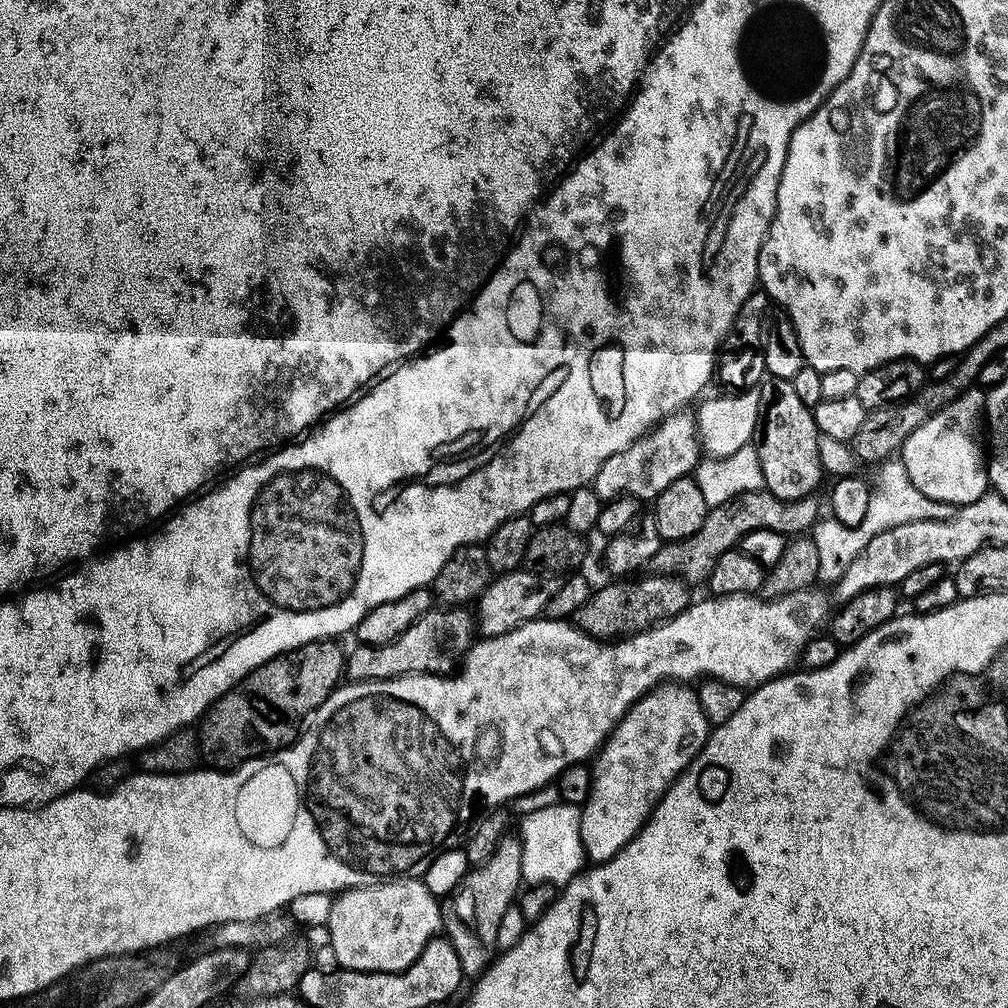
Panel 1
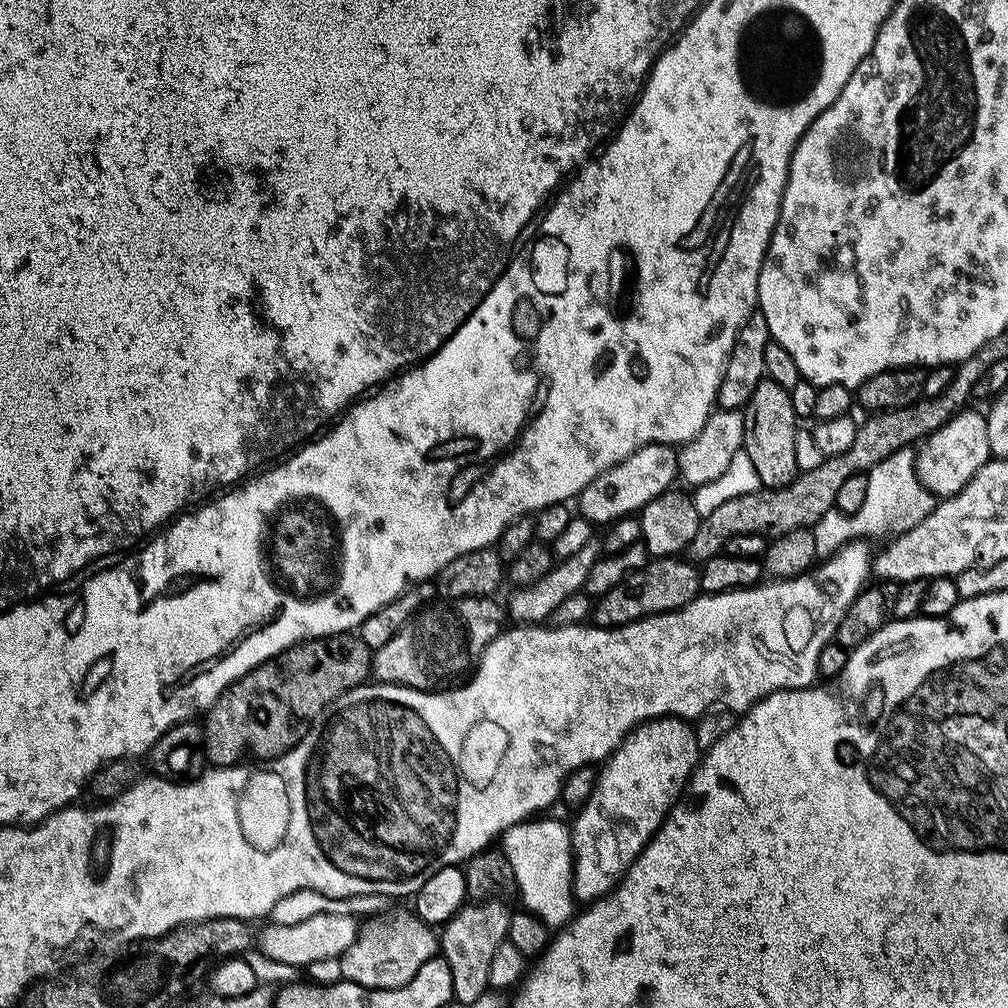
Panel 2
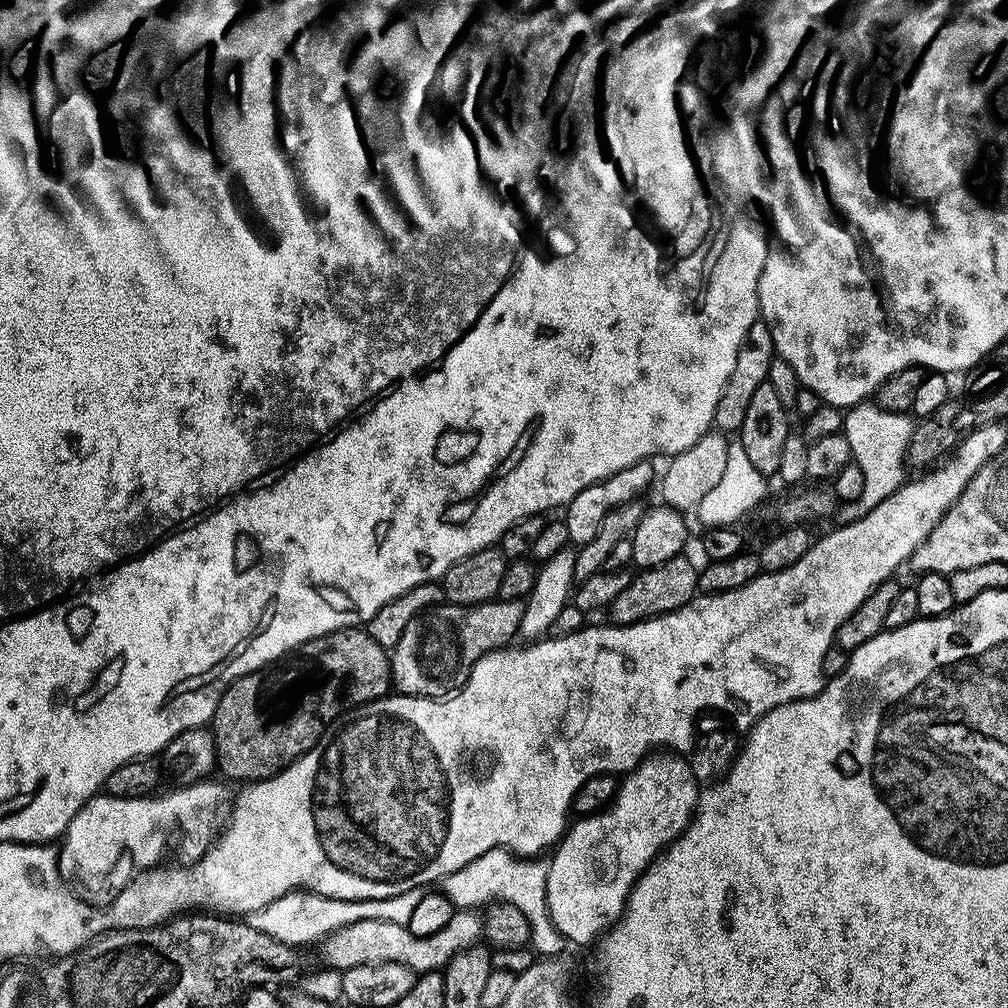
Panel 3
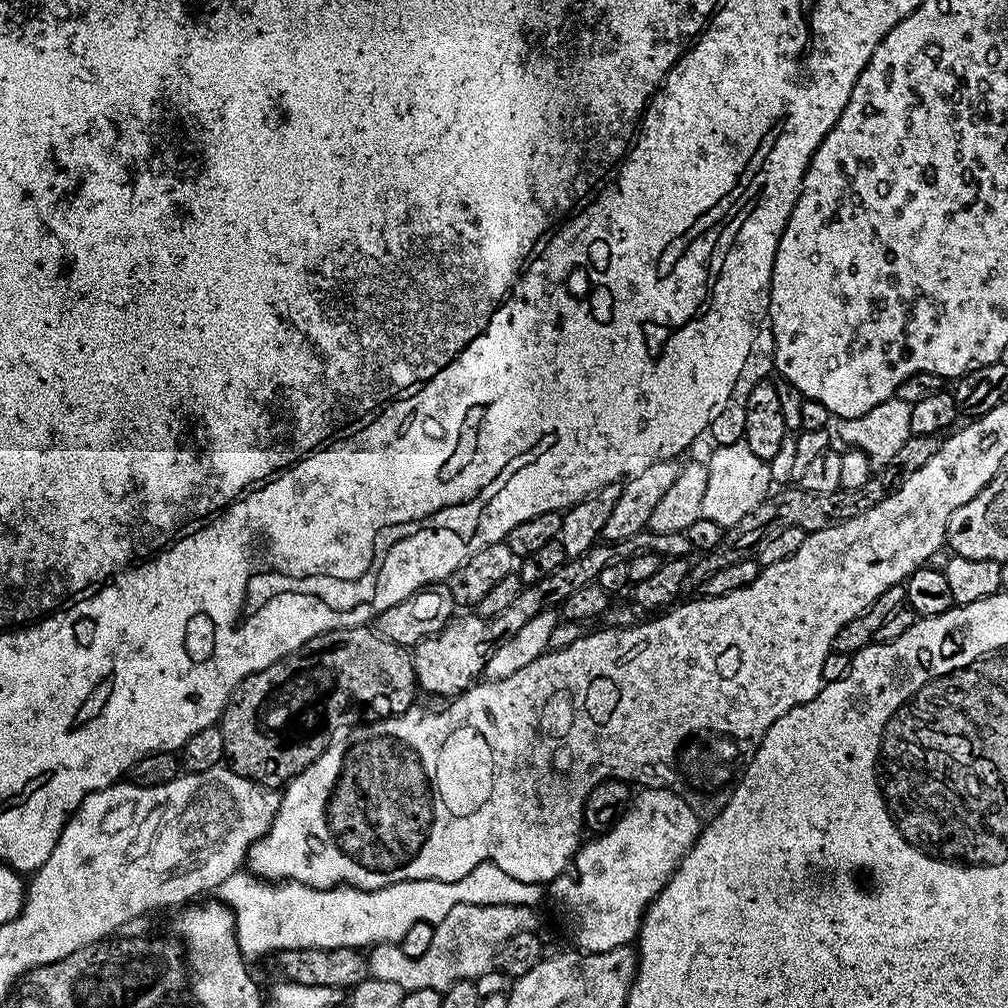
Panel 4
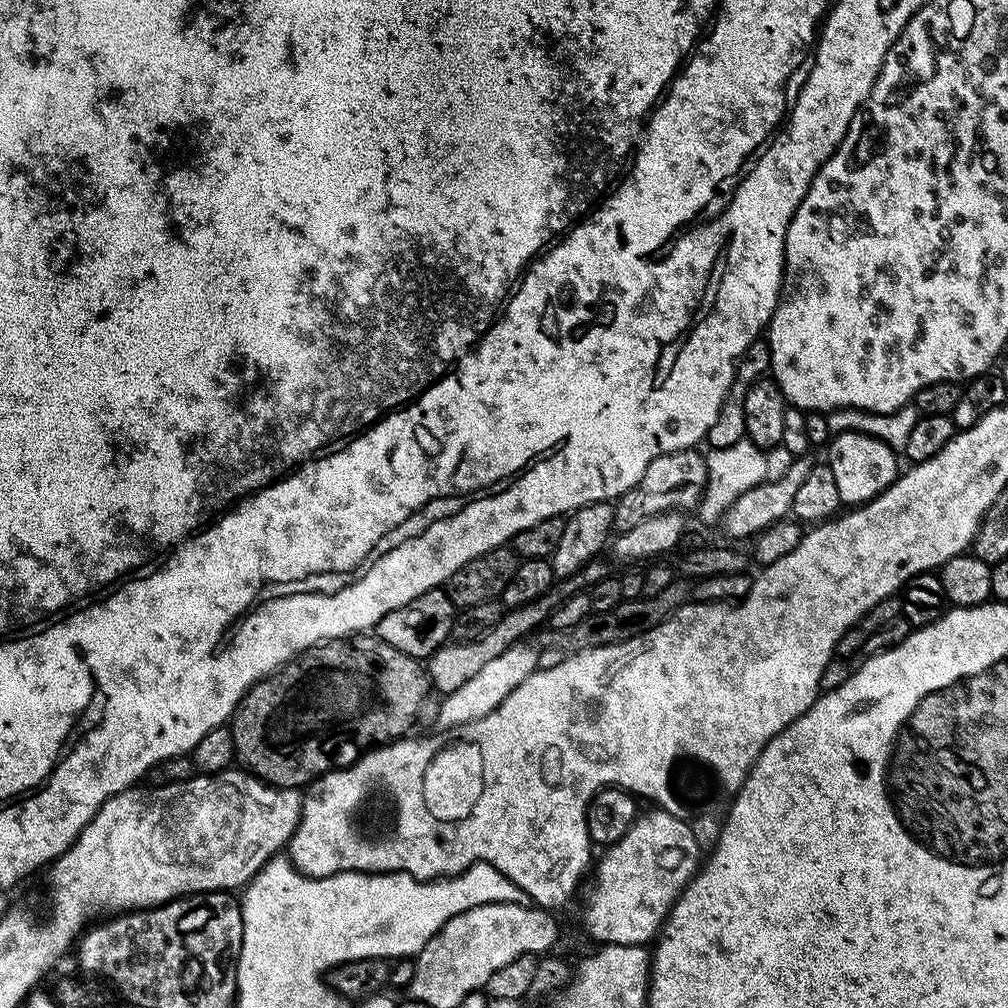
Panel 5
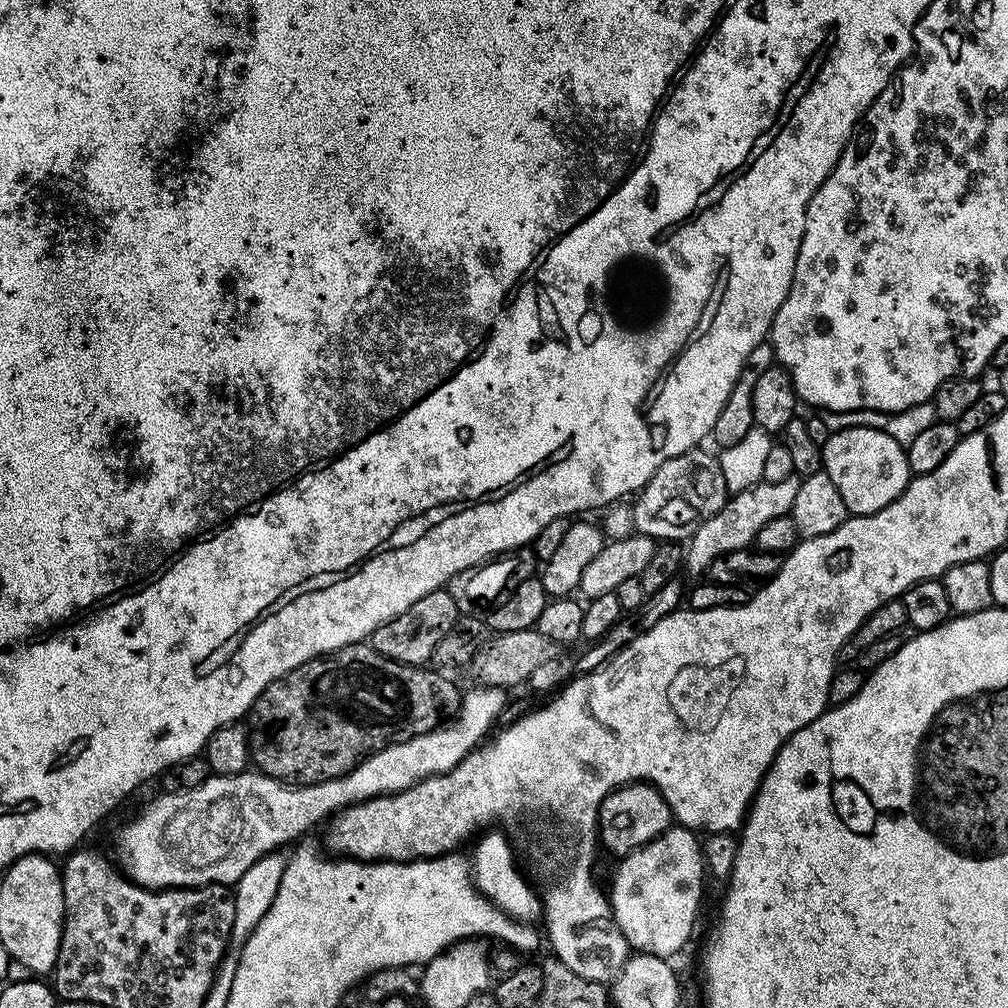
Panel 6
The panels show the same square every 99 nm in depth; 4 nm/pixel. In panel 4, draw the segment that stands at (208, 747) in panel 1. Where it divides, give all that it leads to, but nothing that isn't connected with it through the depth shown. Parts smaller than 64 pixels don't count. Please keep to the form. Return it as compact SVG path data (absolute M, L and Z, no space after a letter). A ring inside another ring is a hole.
M368 626L339 628L338 630L323 632L321 636L314 637L313 640L306 642L298 650L286 654L278 662L266 666L266 670L258 670L254 674L250 674L232 691L232 697L228 699L228 704L224 707L224 712L220 715L218 721L218 727L222 734L224 760L227 767L231 768L233 772L237 772L242 778L253 780L254 783L262 784L264 787L273 790L283 789L288 781L293 780L298 774L302 774L302 770L306 770L306 766L313 764L328 749L328 743L331 742L334 734L341 730L354 728L358 724L373 720L384 720L388 716L402 714L407 708L413 707L415 700L412 699L415 696L418 696L418 685L412 670L412 659L405 649L399 648L397 644L386 642Z

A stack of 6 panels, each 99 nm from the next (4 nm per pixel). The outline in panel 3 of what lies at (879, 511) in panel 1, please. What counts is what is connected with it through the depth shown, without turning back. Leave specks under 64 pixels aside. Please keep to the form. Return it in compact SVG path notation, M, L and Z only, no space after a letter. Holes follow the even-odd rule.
M874 402L855 404L843 413L842 431L846 442L850 442L852 459L860 468L864 479L864 493L844 508L845 521L851 522L858 516L865 516L870 510L874 510L874 506L878 506L905 483L906 457L913 427L914 420L911 415L903 412L887 412Z

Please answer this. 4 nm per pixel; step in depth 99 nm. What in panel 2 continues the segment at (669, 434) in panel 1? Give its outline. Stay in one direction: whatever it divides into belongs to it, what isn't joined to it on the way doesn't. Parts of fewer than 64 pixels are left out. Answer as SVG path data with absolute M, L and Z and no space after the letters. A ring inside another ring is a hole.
M644 444L636 449L634 454L627 456L622 462L610 466L594 482L580 491L579 515L593 526L599 524L612 524L623 516L639 513L641 508L647 506L658 494L669 491L672 484L678 480L677 449L666 444Z

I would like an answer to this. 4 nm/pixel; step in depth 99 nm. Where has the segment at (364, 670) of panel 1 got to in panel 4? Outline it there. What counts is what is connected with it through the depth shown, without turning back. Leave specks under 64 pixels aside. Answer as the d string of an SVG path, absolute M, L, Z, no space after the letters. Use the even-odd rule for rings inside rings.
M648 530L643 533L642 539L623 540L621 544L614 545L602 542L592 547L589 552L583 552L578 558L565 559L563 564L559 564L547 578L539 580L537 584L523 585L518 598L514 598L513 604L506 606L502 614L485 617L475 614L453 615L442 630L419 640L411 649L412 670L419 691L429 692L432 696L448 696L444 698L459 696L481 679L486 662L494 654L494 650L500 648L511 636L518 634L518 630L522 630L522 626L526 626L526 622L530 622L534 614L545 609L555 609L563 604L566 598L570 598L574 590L582 590L582 586L593 583L597 577L611 569L608 567L615 562L616 556L620 562L626 562L631 556L637 556L645 549L653 552L655 556L673 560L683 560L693 551L683 532L656 533Z

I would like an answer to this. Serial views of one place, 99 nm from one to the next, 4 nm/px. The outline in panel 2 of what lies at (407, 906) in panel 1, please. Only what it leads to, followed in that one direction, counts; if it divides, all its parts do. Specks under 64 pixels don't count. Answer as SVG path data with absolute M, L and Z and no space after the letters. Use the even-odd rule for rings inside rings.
M412 910L396 912L393 916L386 917L385 920L376 925L372 924L369 928L364 926L359 929L359 936L356 941L338 957L339 975L343 979L361 984L369 990L406 986L406 982L410 982L410 978L414 978L414 974L418 974L418 970L422 970L424 963L432 956L437 955L437 952L438 936L429 925L421 921Z

